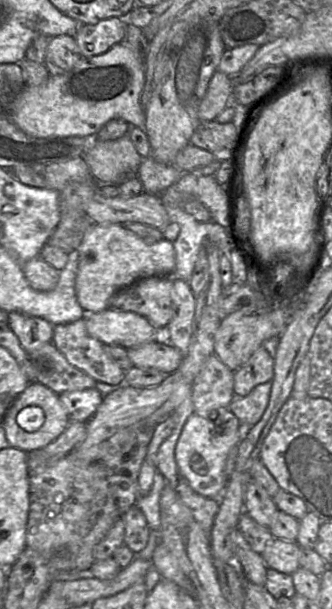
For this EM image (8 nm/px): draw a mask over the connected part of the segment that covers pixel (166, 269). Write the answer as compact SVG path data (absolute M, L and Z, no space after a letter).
M95 224L88 229L77 248L79 262L75 281L78 303L87 313L97 313L109 308L110 298L120 289L136 281L152 276L174 276L176 252L173 243L162 239L155 244L146 244L137 234L122 224Z

